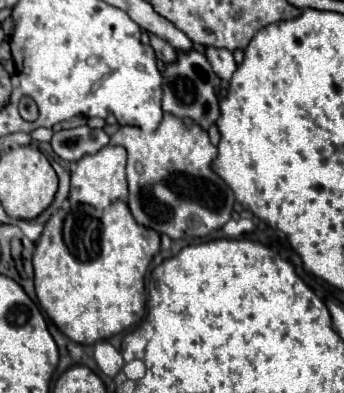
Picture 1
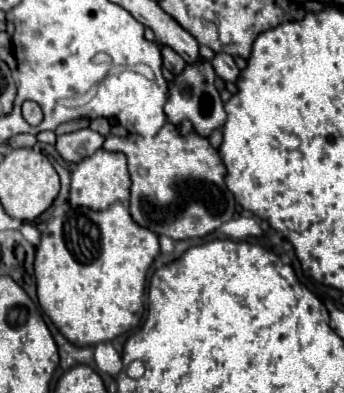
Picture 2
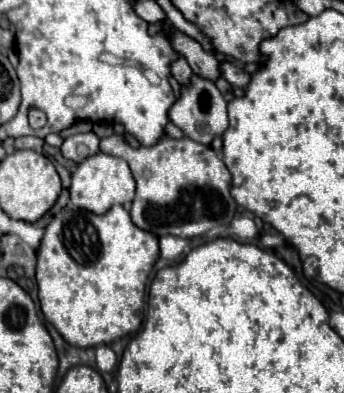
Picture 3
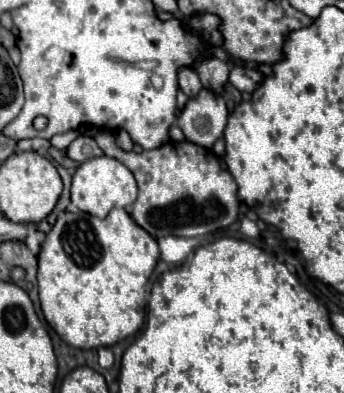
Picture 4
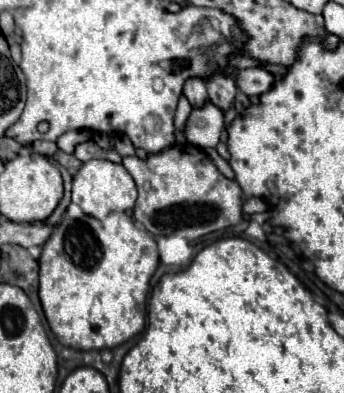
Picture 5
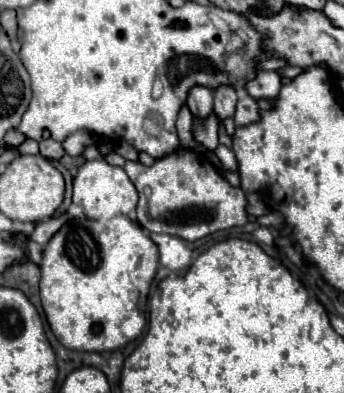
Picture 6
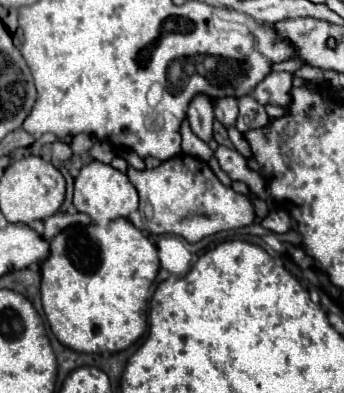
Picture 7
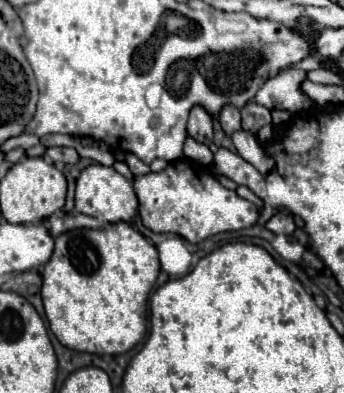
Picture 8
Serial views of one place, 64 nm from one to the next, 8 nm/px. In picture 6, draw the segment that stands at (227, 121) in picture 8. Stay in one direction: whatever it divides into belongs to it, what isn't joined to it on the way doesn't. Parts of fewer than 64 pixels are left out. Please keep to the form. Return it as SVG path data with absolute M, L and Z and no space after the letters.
M220 86L212 90L214 94L214 112L220 120L234 116L234 108L236 108L236 90L232 86Z

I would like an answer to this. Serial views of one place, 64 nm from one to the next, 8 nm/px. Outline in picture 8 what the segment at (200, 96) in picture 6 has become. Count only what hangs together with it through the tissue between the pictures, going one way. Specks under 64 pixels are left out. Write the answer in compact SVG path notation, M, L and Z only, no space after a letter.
M194 106L190 110L188 134L194 140L202 142L202 144L210 144L212 142L212 116L202 106Z

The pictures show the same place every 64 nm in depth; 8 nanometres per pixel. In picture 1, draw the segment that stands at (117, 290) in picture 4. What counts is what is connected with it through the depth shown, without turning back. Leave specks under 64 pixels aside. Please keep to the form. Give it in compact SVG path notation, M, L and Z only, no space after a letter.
M122 200L104 210L86 204L58 210L46 222L32 256L39 305L70 340L80 344L108 340L144 318L144 274L158 250L160 234L136 224Z

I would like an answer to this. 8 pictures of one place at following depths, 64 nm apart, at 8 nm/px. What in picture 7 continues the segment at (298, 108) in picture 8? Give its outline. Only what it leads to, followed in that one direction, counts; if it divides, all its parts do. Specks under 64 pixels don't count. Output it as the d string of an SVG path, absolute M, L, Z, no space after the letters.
M270 72L254 90L252 90L252 96L260 102L260 104L276 104L276 106L288 106L288 102L290 102L290 96L288 96L288 92L290 92L290 88L292 88L292 74L290 72Z

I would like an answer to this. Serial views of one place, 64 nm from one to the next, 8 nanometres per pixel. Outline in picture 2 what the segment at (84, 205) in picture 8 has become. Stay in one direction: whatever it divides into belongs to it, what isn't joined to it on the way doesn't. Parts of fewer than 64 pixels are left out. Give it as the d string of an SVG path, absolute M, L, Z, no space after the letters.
M98 150L96 154L84 158L76 164L72 172L72 186L70 186L70 204L86 206L92 210L104 210L114 202L126 204L130 198L130 176L126 170L126 156L122 152L108 152Z

